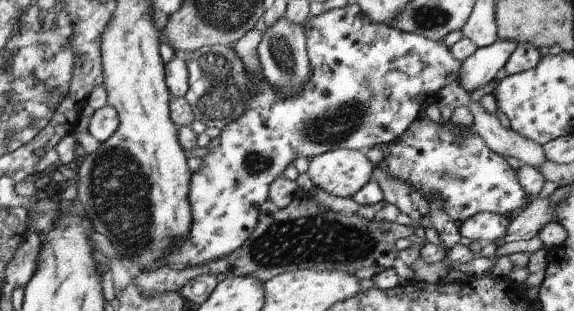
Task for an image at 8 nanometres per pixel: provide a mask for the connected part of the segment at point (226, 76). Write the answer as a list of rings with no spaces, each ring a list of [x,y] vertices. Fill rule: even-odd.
[[[211,45],[182,54],[188,66],[189,88],[185,98],[196,120],[207,127],[223,128],[237,120],[245,110],[248,89],[247,72],[234,47]]]

